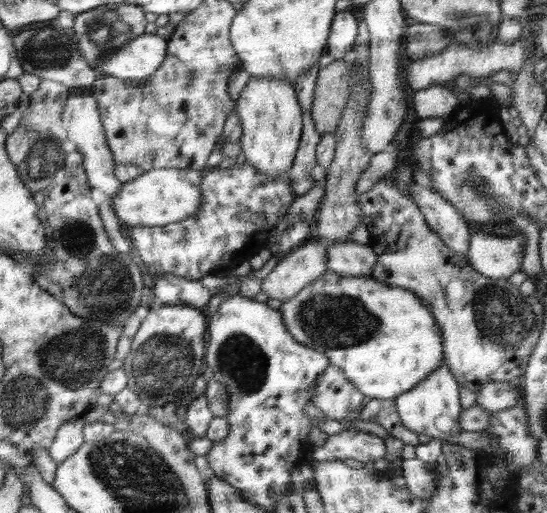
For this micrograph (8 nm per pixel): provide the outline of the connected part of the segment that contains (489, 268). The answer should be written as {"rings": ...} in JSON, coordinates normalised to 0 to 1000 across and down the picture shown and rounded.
{"rings":[[[879,448],[861,456],[856,507],[861,522],[888,542],[931,542],[952,528],[962,493],[963,466],[954,452],[940,460],[885,456]]]}

